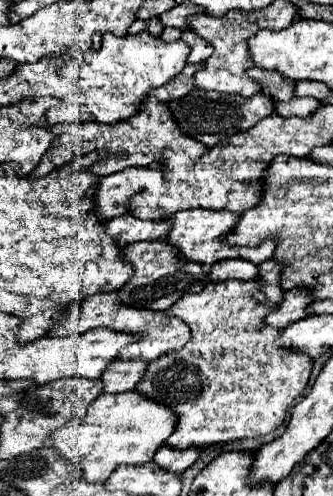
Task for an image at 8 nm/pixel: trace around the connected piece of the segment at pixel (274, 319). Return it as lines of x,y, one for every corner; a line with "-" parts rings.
303,288
287,290
277,310
265,318
265,324
271,328
287,328
291,322
297,322
299,318
309,318
311,312
307,310
307,306
311,302
313,302
311,290
303,290

